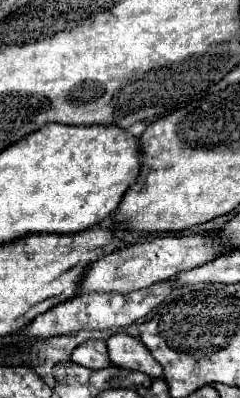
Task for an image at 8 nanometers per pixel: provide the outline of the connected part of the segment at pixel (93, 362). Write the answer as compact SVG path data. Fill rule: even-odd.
M86 341L72 351L72 361L88 369L104 369L110 365L104 341Z

